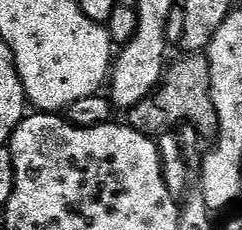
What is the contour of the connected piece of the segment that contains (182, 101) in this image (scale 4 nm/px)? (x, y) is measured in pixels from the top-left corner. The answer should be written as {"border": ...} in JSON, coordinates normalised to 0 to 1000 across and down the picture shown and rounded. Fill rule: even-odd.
{"border":[[[847,230],[769,235],[740,270],[707,265],[682,291],[669,352],[579,452],[529,483],[529,543],[562,574],[649,604],[674,583],[731,570],[731,548],[773,530],[806,548],[864,609],[897,604],[901,509],[876,452],[876,313],[868,257]]]}

